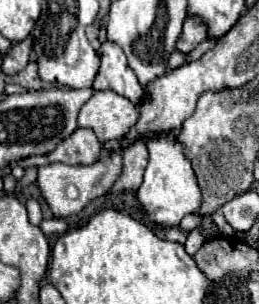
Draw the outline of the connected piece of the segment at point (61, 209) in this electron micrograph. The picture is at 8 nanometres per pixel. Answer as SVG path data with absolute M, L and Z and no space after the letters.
M110 152L110 154L102 154L96 162L84 166L84 164L48 164L48 166L40 166L38 168L38 186L42 190L44 200L50 204L54 216L58 218L66 218L70 214L80 212L90 200L104 196L114 182L120 178L124 170L122 164L122 154L118 152Z

